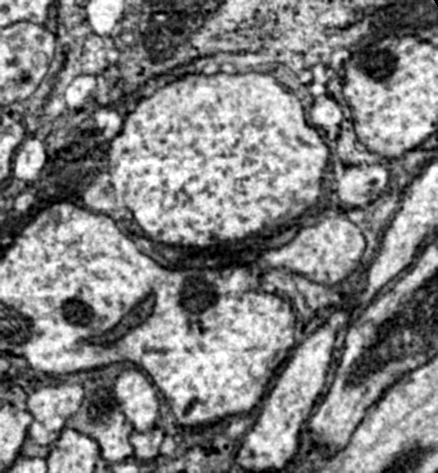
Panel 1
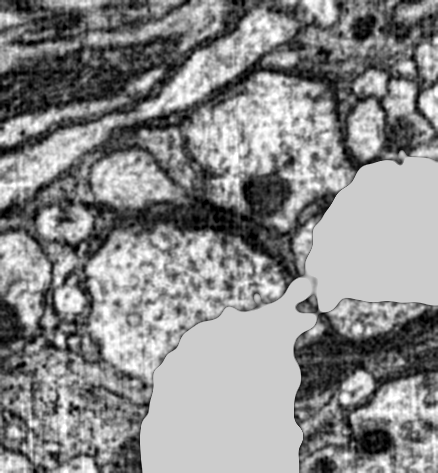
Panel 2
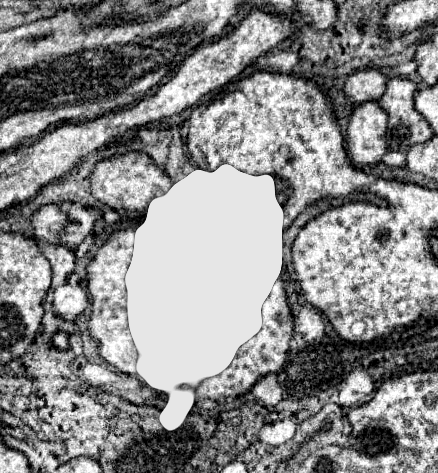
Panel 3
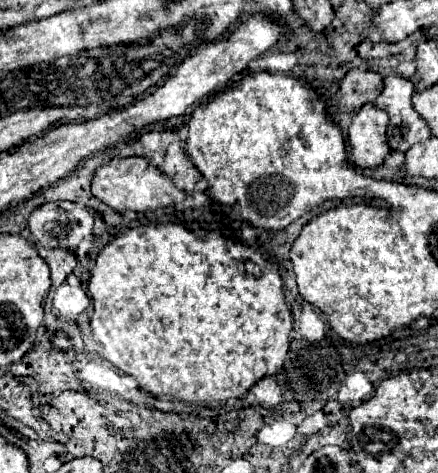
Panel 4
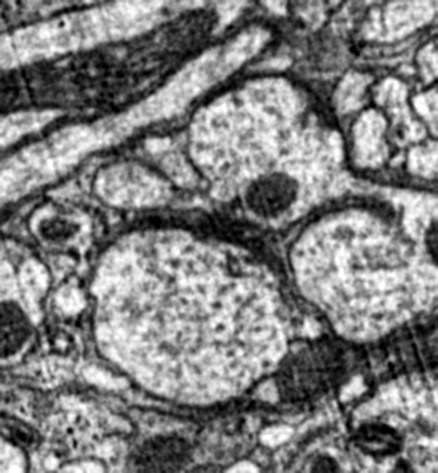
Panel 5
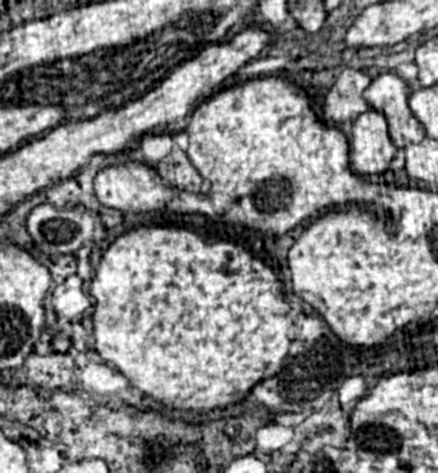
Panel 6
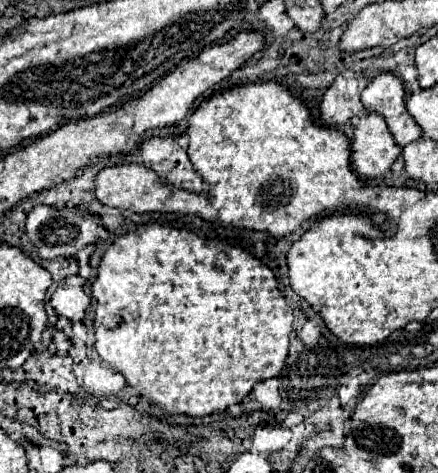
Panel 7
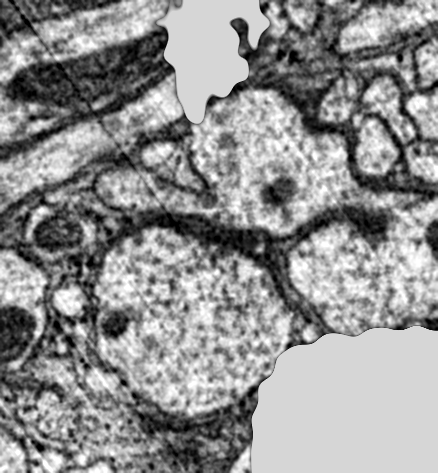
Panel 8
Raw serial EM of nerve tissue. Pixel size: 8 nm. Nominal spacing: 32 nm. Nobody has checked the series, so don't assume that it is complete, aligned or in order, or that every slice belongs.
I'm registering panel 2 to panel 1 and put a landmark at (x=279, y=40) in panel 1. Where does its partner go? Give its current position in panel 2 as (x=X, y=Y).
(x=79, y=387)

